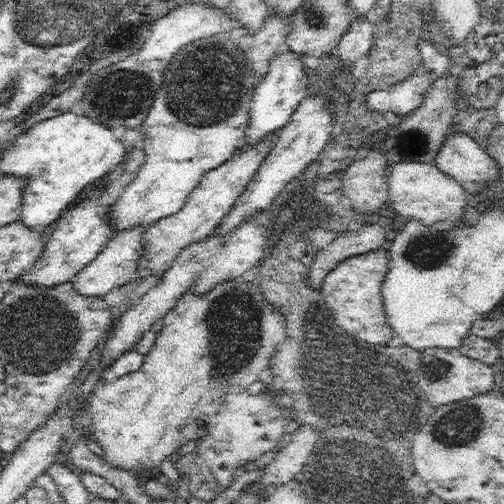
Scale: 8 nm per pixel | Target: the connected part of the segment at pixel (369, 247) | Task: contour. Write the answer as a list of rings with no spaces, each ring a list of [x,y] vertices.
[[[372,224],[371,226],[357,225],[354,231],[345,231],[315,254],[307,274],[308,287],[314,291],[322,288],[324,276],[334,270],[342,260],[364,254],[387,246],[386,232],[388,230]]]

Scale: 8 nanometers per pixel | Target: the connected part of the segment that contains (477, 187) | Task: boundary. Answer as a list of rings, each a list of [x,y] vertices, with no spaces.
[[[460,132],[444,138],[434,164],[470,194],[482,192],[500,175],[497,162],[471,136]]]

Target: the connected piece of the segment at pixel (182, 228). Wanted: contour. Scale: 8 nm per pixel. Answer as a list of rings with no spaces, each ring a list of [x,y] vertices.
[[[278,130],[274,134],[268,134],[252,149],[236,150],[230,161],[204,174],[200,185],[196,186],[196,189],[188,196],[184,206],[177,214],[162,218],[146,228],[143,236],[145,247],[137,266],[138,275],[141,278],[147,273],[151,273],[160,279],[160,276],[172,266],[172,262],[183,248],[192,242],[200,242],[215,232],[232,210],[233,204],[244,194],[248,184],[252,182],[254,174],[264,162],[264,158],[268,156],[270,148],[274,146],[273,142],[277,138],[277,132]]]

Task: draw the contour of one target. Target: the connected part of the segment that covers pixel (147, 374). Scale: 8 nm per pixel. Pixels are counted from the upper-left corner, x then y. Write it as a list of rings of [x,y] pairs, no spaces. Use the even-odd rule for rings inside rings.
[[[238,277],[226,280],[224,286],[218,286],[216,290],[212,290],[212,292],[208,292],[202,297],[198,297],[194,293],[184,294],[179,298],[176,306],[170,312],[167,312],[164,318],[160,318],[163,329],[157,334],[152,350],[145,355],[144,364],[142,364],[140,370],[121,376],[112,383],[99,383],[95,387],[87,401],[89,405],[87,412],[91,417],[90,428],[92,429],[92,437],[97,442],[97,445],[104,450],[105,460],[110,466],[133,472],[139,475],[140,479],[150,479],[152,470],[153,472],[165,470],[160,464],[166,462],[178,448],[188,447],[193,441],[198,441],[205,436],[205,432],[202,430],[204,430],[206,418],[214,416],[218,412],[218,408],[222,406],[224,396],[228,394],[230,388],[248,388],[250,384],[259,380],[269,370],[272,355],[275,353],[277,346],[285,342],[287,331],[285,330],[284,317],[273,306],[270,308],[270,304],[266,304],[262,292],[256,290],[254,284],[254,281],[249,283],[244,281],[243,277]]]

